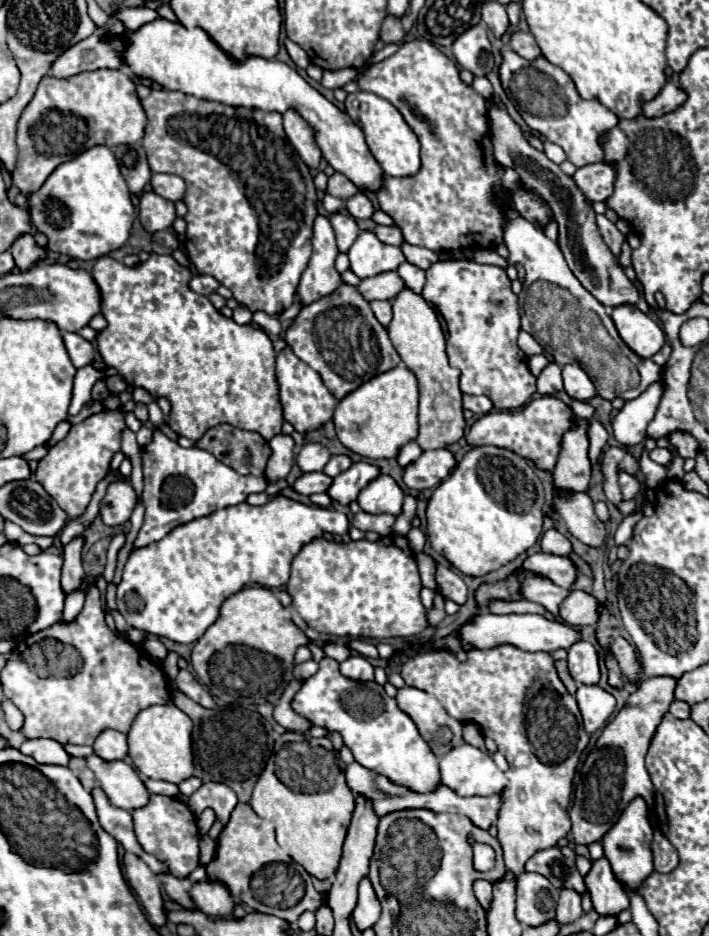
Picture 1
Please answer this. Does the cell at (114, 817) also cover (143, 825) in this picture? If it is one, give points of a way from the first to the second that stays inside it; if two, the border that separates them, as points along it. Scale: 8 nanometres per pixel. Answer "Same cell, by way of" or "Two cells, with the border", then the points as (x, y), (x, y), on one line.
Two cells, with the border (131, 812), (133, 828), (138, 843), (140, 843), (146, 853), (153, 855), (162, 863), (167, 863), (170, 871)

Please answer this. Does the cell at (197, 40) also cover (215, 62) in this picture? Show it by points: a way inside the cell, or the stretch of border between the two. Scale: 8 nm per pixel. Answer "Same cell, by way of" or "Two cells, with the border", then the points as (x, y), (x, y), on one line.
Same cell, by way of (199, 56)

